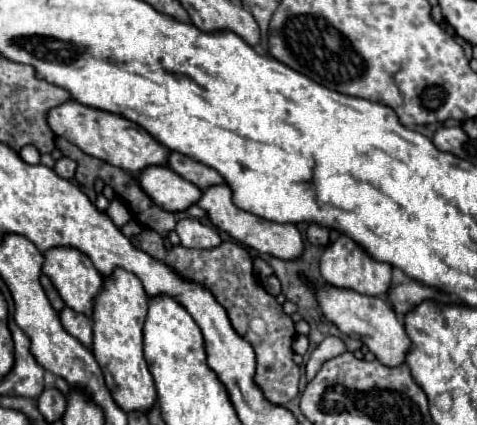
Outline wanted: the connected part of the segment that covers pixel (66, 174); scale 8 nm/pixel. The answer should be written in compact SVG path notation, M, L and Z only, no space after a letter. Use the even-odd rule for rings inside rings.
M62 157L58 163L56 163L56 167L54 167L54 171L60 175L60 177L64 177L64 179L74 179L74 175L76 175L76 161L72 161L72 159L68 159L68 157Z

